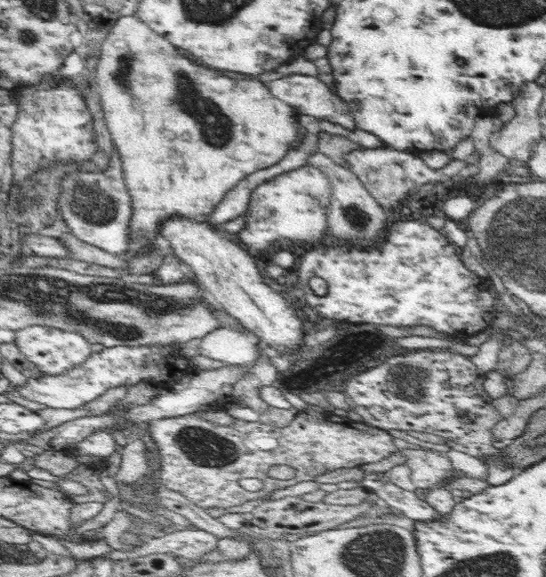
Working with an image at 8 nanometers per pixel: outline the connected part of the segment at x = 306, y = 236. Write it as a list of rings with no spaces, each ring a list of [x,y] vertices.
[[[309,165],[267,180],[250,193],[248,207],[244,212],[247,218],[245,227],[230,237],[252,254],[264,256],[279,250],[277,244],[319,244],[329,229],[326,210],[331,187],[330,179],[322,170]]]

